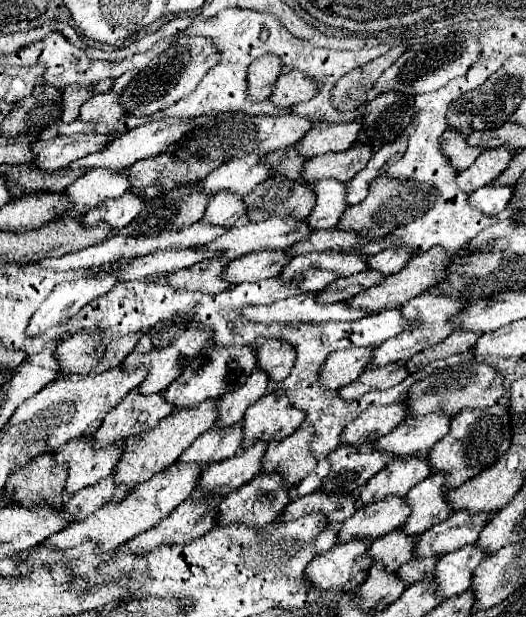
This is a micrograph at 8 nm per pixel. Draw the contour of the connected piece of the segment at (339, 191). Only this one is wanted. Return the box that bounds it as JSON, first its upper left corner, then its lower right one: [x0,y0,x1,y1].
[306,179,348,229]

